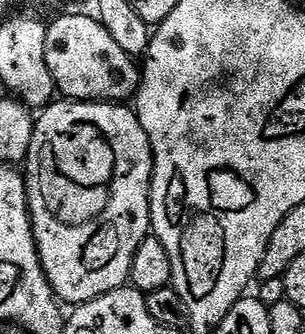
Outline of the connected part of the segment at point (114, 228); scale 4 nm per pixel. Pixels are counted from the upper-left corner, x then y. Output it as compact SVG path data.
M56 99L52 104L47 106L35 118L35 129L33 131L33 141L30 143L29 153L26 160L26 184L28 187L28 214L32 220L32 230L34 231L34 239L36 240L36 250L40 256L40 262L42 267L46 271L46 279L50 283L50 287L56 293L57 298L65 306L75 307L78 305L84 305L88 301L98 299L102 295L106 295L110 291L115 289L123 289L129 284L128 276L130 275L130 267L134 263L134 251L138 251L138 247L144 242L145 237L149 236L152 227L152 198L150 196L152 192L152 148L150 147L150 139L146 135L146 131L142 127L142 123L136 118L135 112L127 104L124 103L105 103L102 101L73 101L71 99Z

